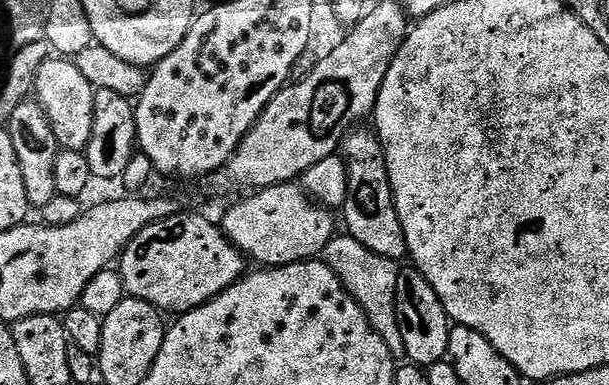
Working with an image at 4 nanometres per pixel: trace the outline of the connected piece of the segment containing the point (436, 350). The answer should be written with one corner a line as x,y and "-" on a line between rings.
414,267
400,268
397,275
397,299
395,300
395,314
397,323
401,327
403,353
410,364
420,367
436,365
444,360
449,347
452,320
447,316
441,299
437,299
437,291
421,275
421,271

